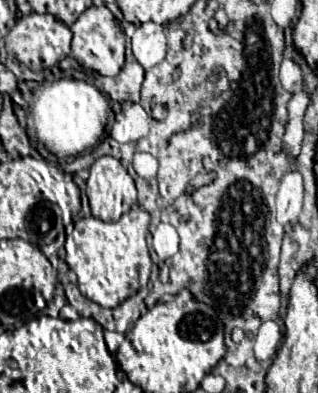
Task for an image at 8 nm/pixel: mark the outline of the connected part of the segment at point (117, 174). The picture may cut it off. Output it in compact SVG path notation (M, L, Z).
M98 157L90 167L86 195L94 217L118 221L136 203L136 185L116 157Z

